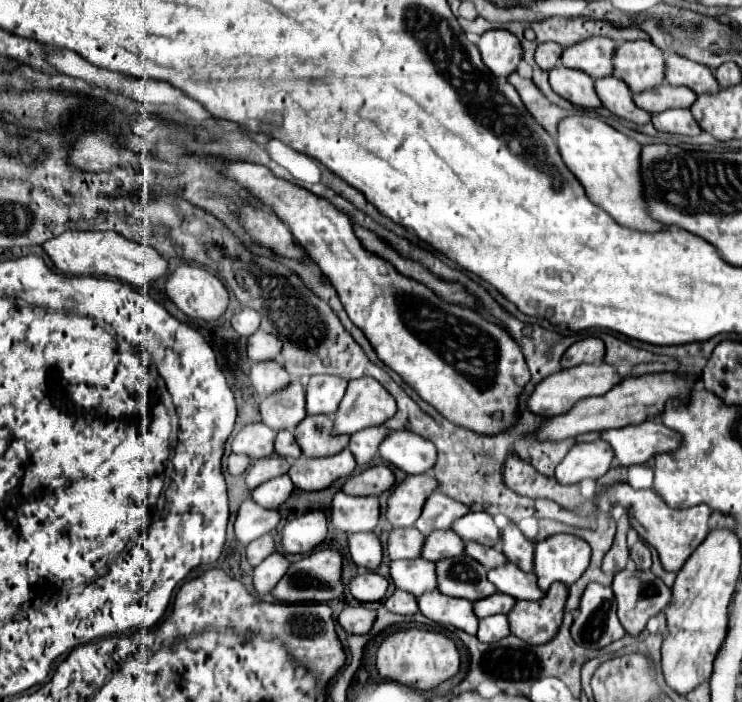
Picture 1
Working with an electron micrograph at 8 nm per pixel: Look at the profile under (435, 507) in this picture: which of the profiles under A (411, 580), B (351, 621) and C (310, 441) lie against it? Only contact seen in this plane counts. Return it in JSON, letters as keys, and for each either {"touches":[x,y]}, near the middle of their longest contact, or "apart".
{"A":"apart","B":"apart","C":"apart"}

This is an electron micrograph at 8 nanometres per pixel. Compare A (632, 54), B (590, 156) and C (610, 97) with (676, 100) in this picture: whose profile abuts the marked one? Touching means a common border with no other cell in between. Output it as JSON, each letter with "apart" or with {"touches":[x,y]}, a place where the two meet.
{"A":{"touches":[647,89]},"B":"apart","C":{"touches":[638,106]}}

